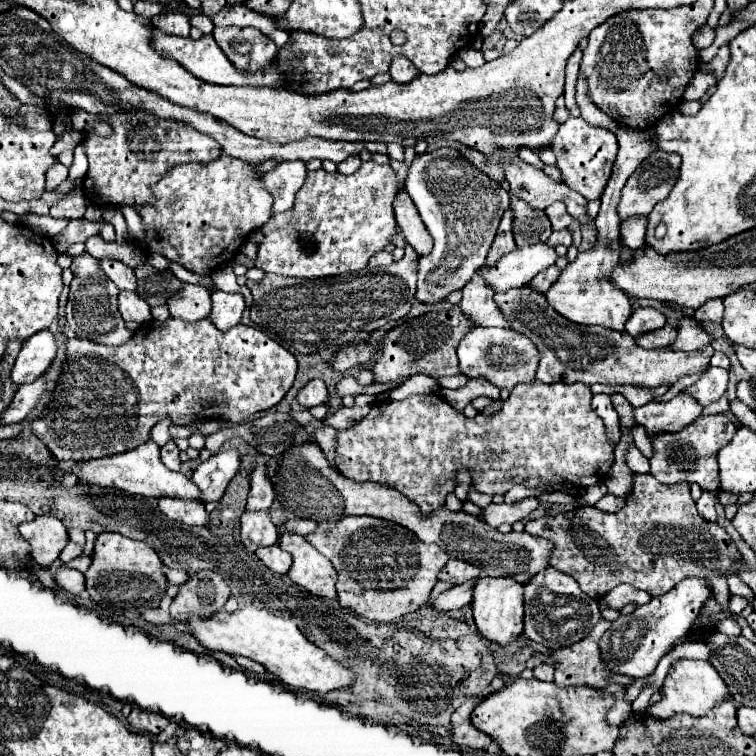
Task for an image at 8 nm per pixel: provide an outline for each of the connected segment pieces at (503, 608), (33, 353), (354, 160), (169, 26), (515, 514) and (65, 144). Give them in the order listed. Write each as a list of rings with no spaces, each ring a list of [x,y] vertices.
[[[478,577],[474,595],[472,595],[472,611],[474,611],[474,621],[486,639],[508,645],[514,637],[518,637],[524,629],[522,625],[522,615],[524,615],[524,603],[522,603],[524,589],[516,579],[508,577]]]
[[[48,329],[32,335],[28,341],[24,341],[22,351],[12,367],[12,381],[22,385],[46,373],[46,369],[56,357],[56,351],[58,351],[56,339]]]
[[[350,155],[348,159],[344,159],[344,163],[338,165],[338,171],[344,173],[344,175],[352,175],[352,173],[360,167],[360,163],[362,163],[362,161],[360,161],[358,155]]]
[[[170,13],[170,15],[156,15],[152,17],[152,25],[168,35],[188,37],[190,33],[190,19],[184,13]]]
[[[528,497],[516,503],[490,503],[482,509],[482,519],[490,527],[498,527],[500,523],[514,525],[516,521],[522,521],[526,515],[530,515],[538,507],[536,497]]]
[[[75,129],[67,131],[52,147],[50,153],[58,157],[65,150],[73,150],[83,139],[83,133]]]

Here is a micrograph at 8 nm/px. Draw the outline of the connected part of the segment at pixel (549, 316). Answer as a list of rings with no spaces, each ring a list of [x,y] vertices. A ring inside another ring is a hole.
[[[530,285],[516,287],[506,293],[494,295],[496,305],[510,321],[510,329],[532,339],[536,349],[540,351],[540,367],[536,379],[542,383],[628,383],[642,387],[658,387],[662,383],[672,385],[678,377],[686,373],[696,373],[710,365],[710,357],[714,353],[712,345],[702,351],[670,351],[670,349],[642,349],[626,331],[612,331],[604,327],[586,327],[576,325],[564,319],[558,311],[550,307],[544,293],[538,293]]]

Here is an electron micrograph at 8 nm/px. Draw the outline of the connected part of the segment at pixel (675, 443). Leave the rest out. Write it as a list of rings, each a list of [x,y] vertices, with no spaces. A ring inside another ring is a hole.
[[[716,413],[696,419],[678,433],[648,435],[654,449],[650,457],[650,473],[666,485],[676,485],[678,481],[686,481],[686,483],[698,483],[706,491],[716,491],[720,485],[716,453],[734,437],[734,433],[736,425],[724,413]]]

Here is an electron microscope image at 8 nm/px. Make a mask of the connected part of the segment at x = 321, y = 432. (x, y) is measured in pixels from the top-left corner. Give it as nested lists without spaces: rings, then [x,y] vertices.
[[[320,427],[320,429],[316,431],[316,443],[318,443],[320,449],[324,451],[326,459],[330,461],[330,465],[332,465],[334,469],[338,469],[336,459],[334,459],[334,455],[336,455],[336,429],[334,429],[334,427]]]

